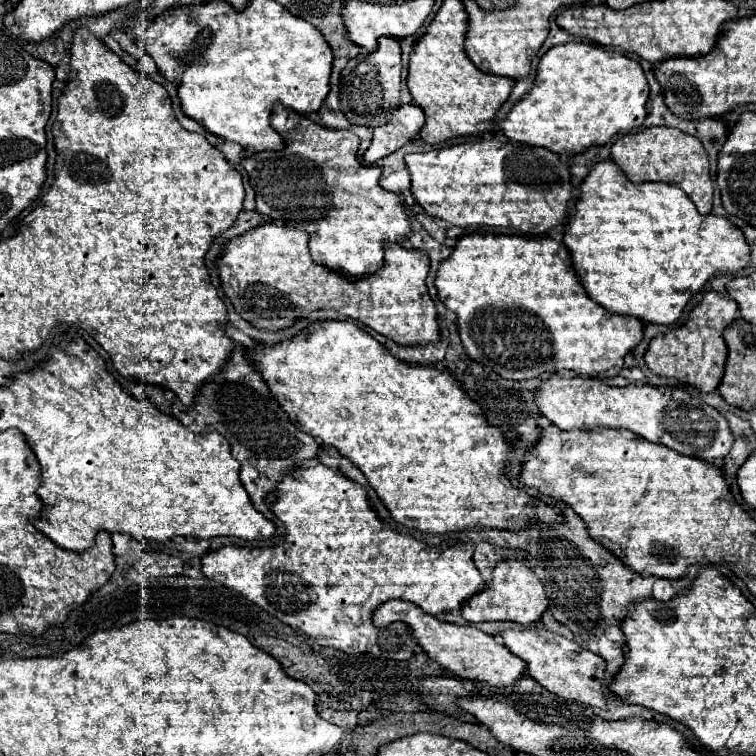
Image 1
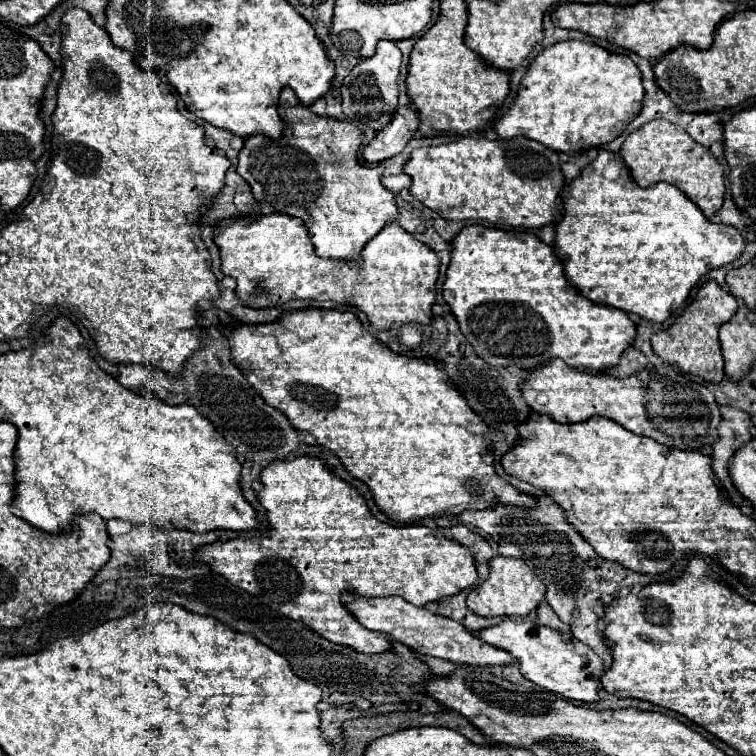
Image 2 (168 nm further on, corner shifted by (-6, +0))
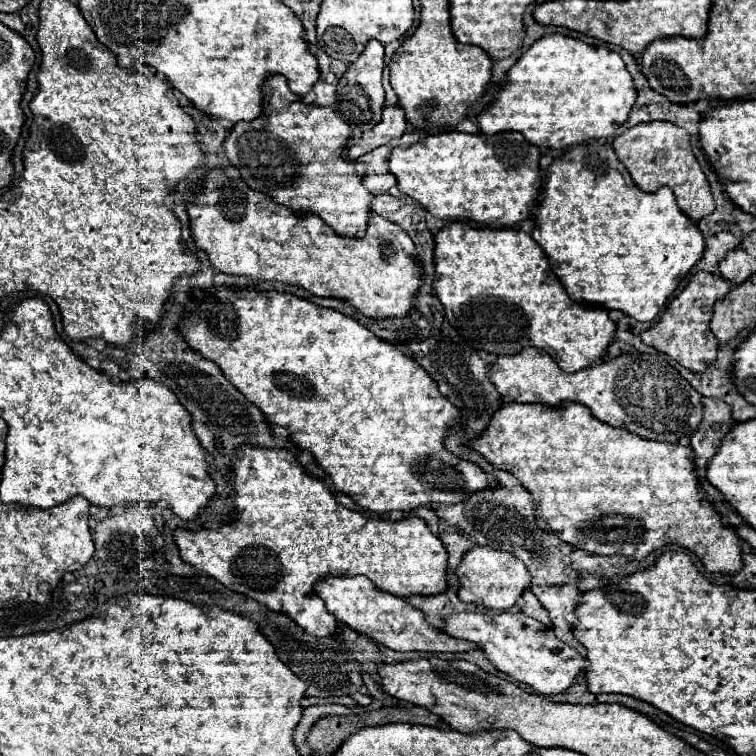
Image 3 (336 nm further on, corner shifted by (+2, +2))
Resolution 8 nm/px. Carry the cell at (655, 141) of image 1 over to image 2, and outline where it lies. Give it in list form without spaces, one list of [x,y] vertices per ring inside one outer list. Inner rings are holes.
[[[655,119],[633,131],[625,139],[619,153],[625,165],[629,167],[631,177],[641,187],[651,187],[655,183],[665,181],[679,187],[703,211],[705,217],[713,217],[721,209],[725,195],[723,169],[717,159],[713,159],[711,151],[705,151],[705,147],[695,143],[683,127],[673,125],[665,119]]]

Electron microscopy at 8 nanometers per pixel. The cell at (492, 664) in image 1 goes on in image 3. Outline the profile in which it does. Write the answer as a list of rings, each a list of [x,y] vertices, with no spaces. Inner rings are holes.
[[[327,577],[317,581],[317,595],[325,601],[327,611],[335,615],[339,623],[349,625],[351,629],[367,635],[369,639],[395,649],[395,651],[429,651],[429,653],[467,653],[479,649],[475,643],[449,637],[445,631],[427,623],[425,615],[411,607],[405,599],[399,599],[391,593],[379,591],[367,577]]]

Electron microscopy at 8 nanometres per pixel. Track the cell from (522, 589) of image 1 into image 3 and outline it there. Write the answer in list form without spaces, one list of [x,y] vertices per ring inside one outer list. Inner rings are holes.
[[[489,547],[469,549],[457,569],[457,575],[459,575],[459,593],[457,595],[461,601],[485,605],[495,611],[511,609],[531,583],[531,575],[529,575],[527,567],[523,565],[523,561],[513,557],[511,553],[505,553],[499,549],[489,549]]]

